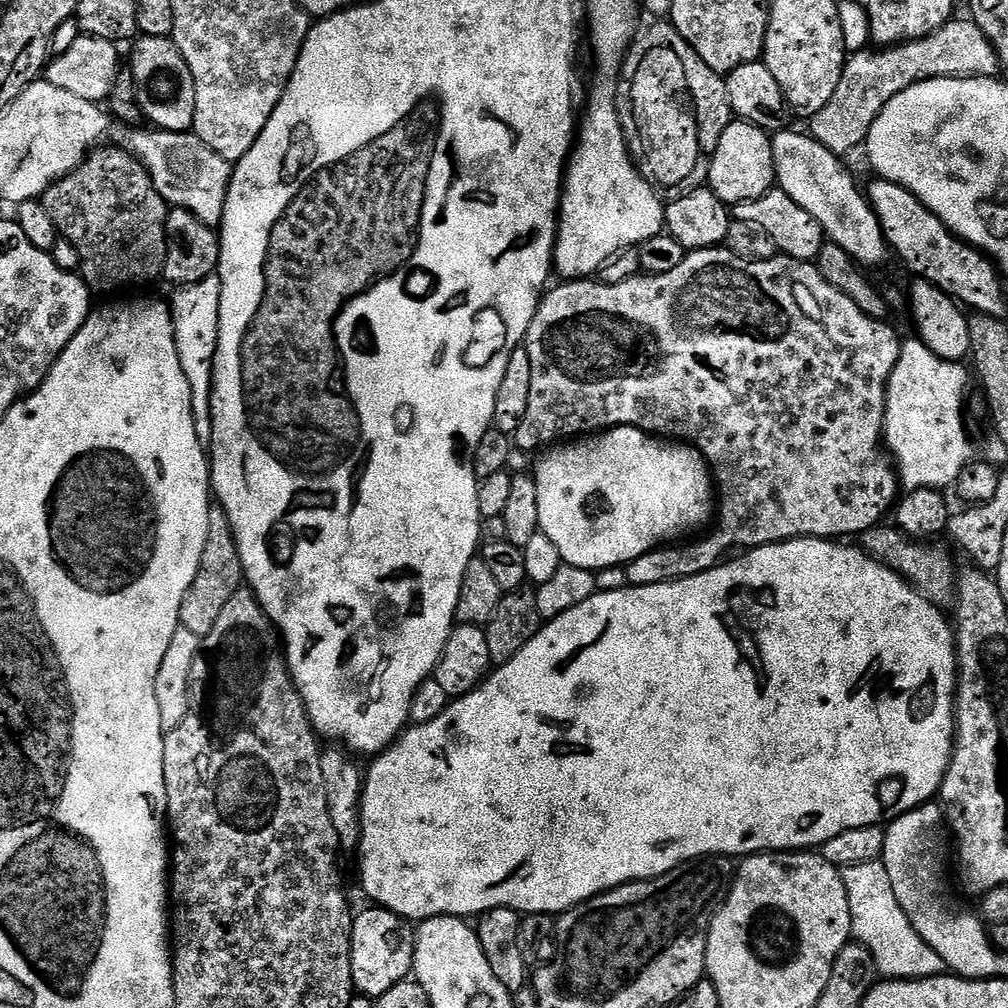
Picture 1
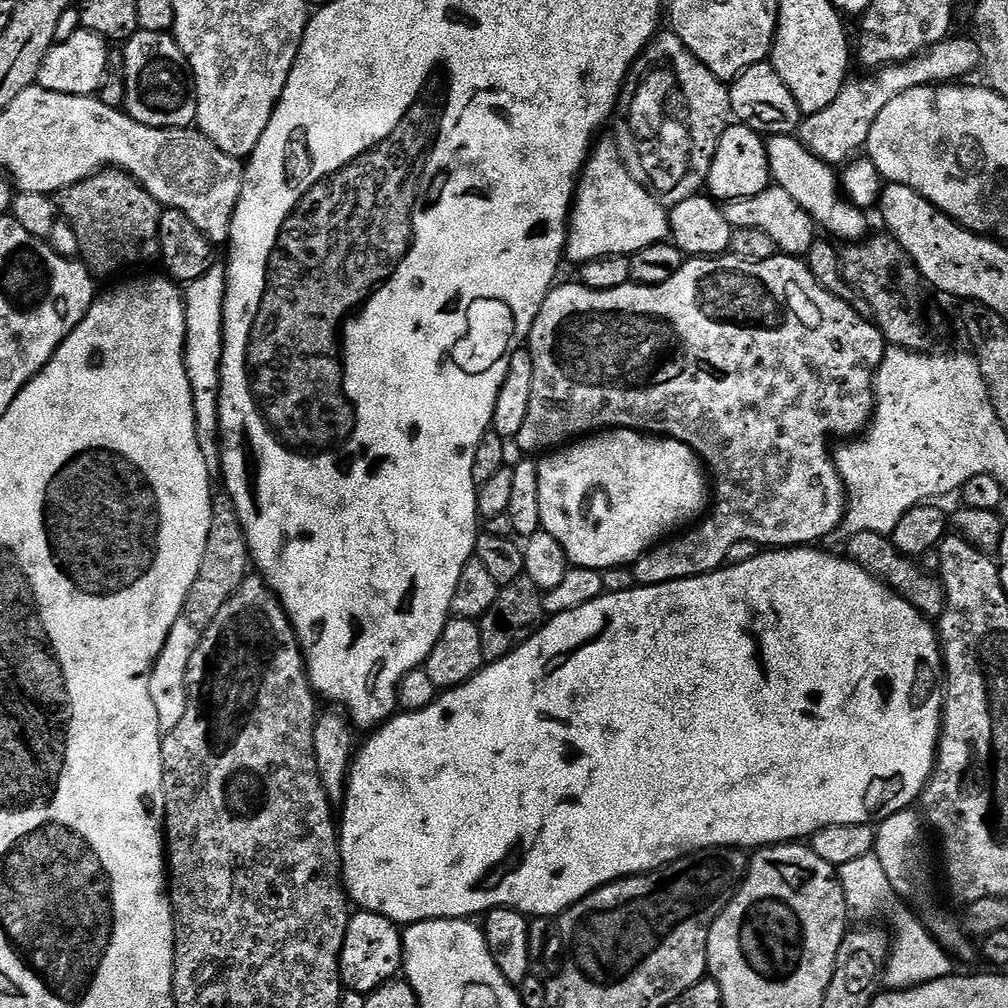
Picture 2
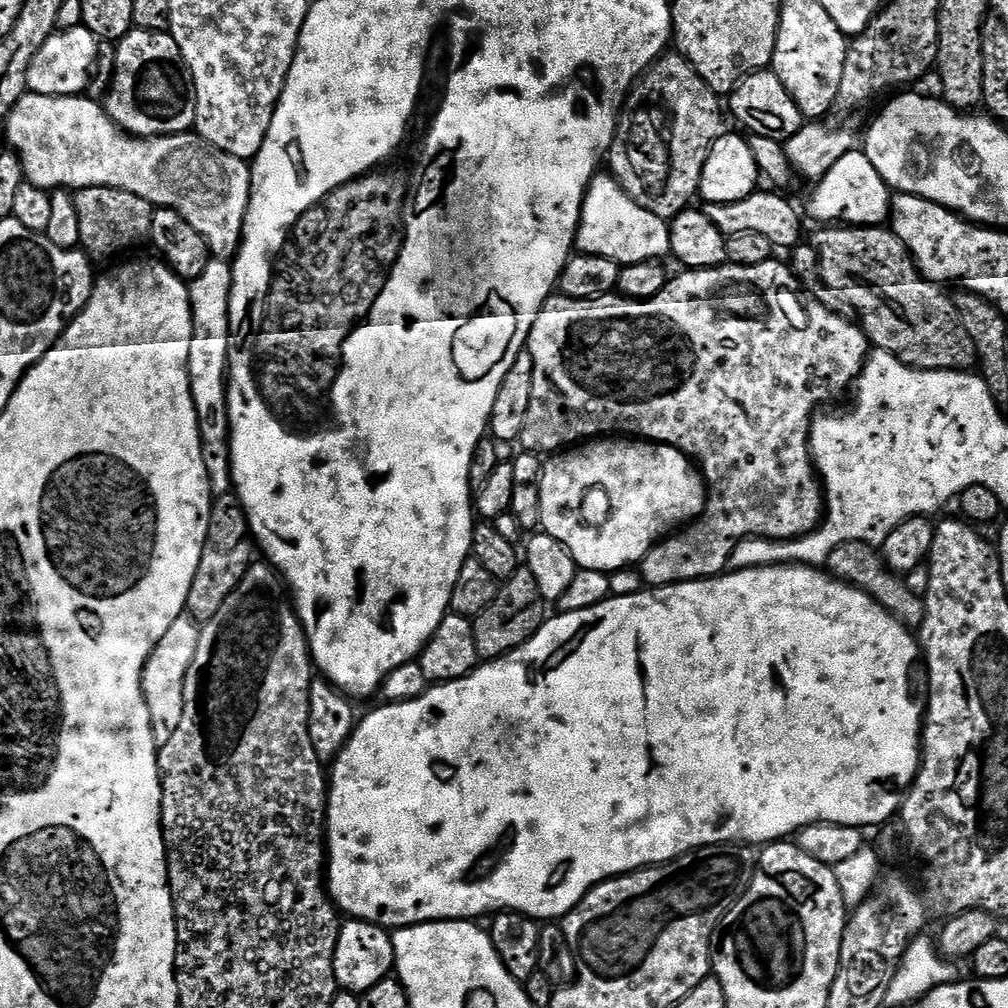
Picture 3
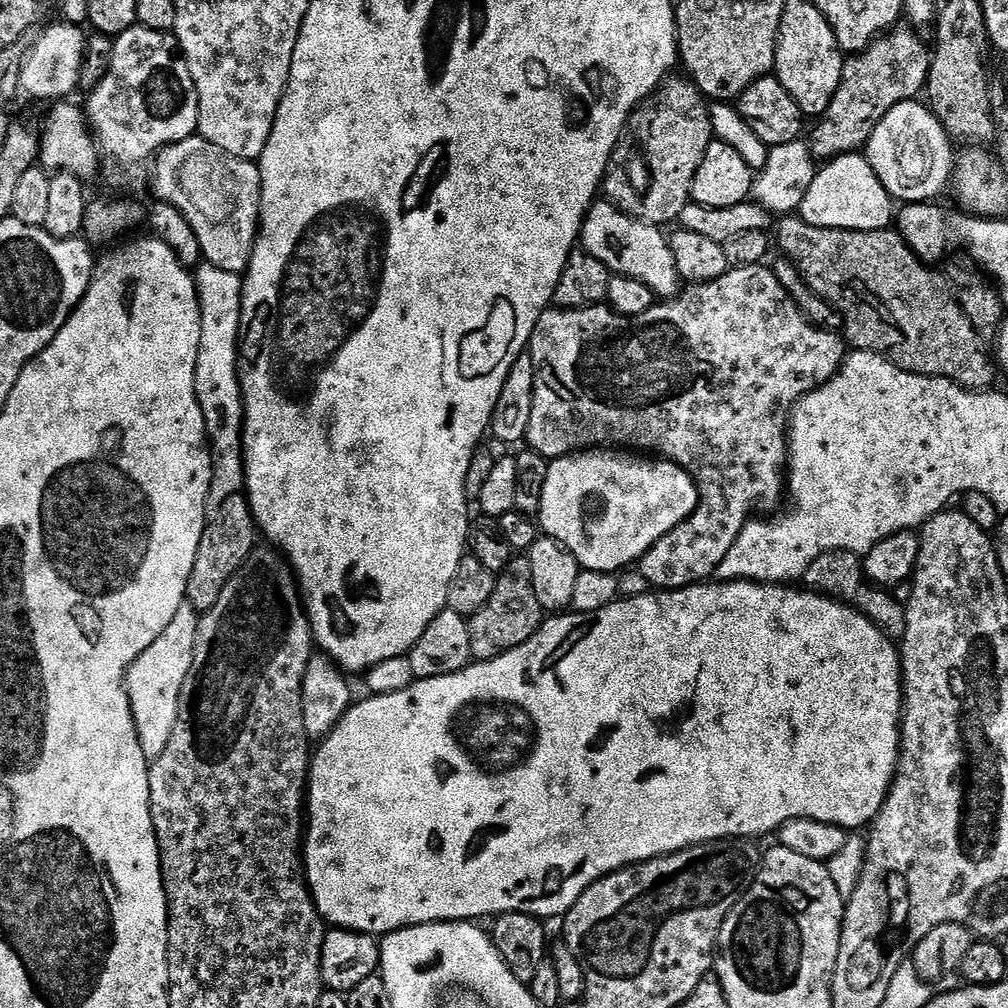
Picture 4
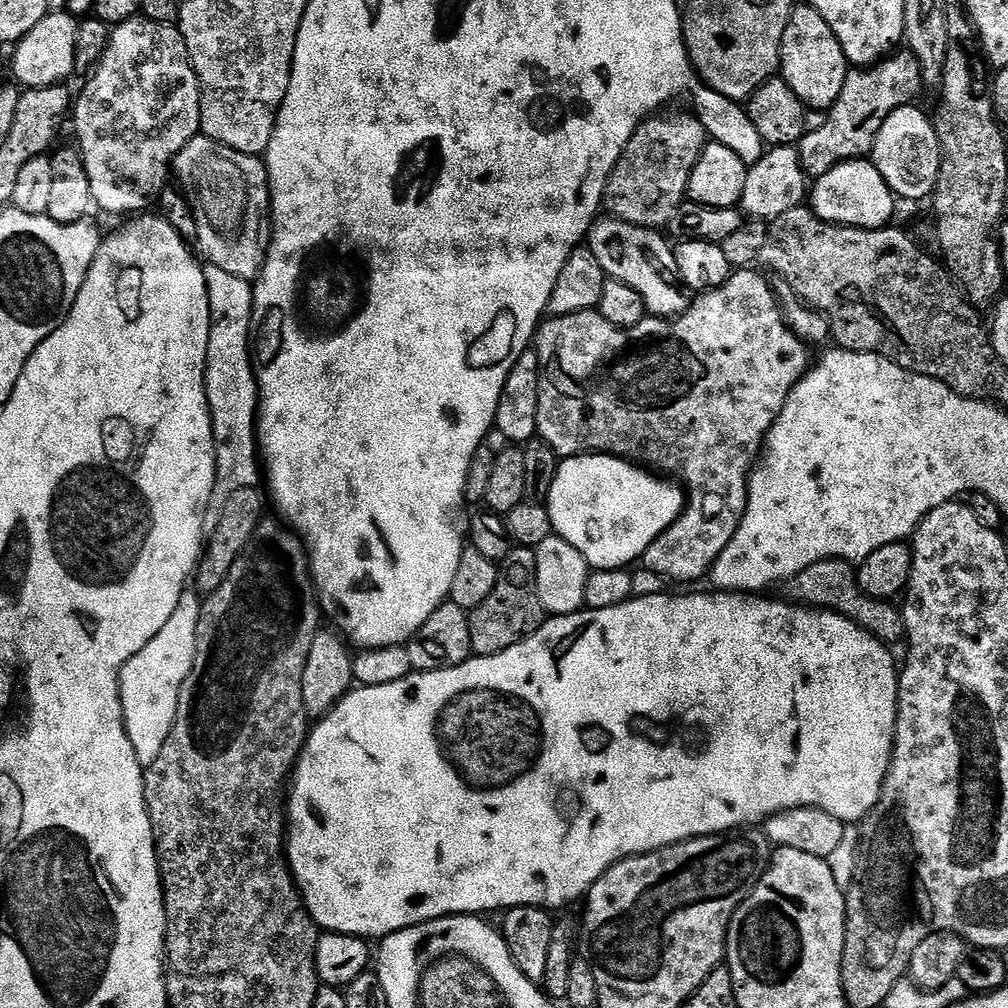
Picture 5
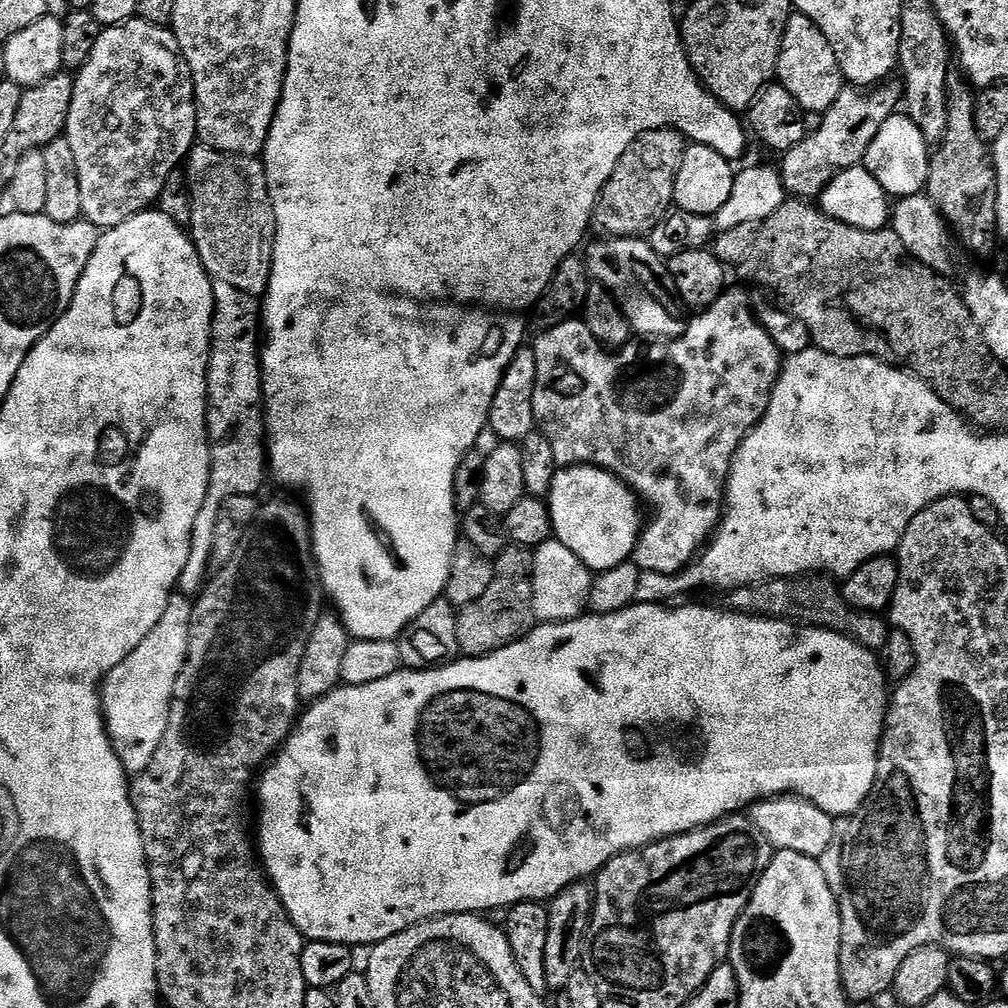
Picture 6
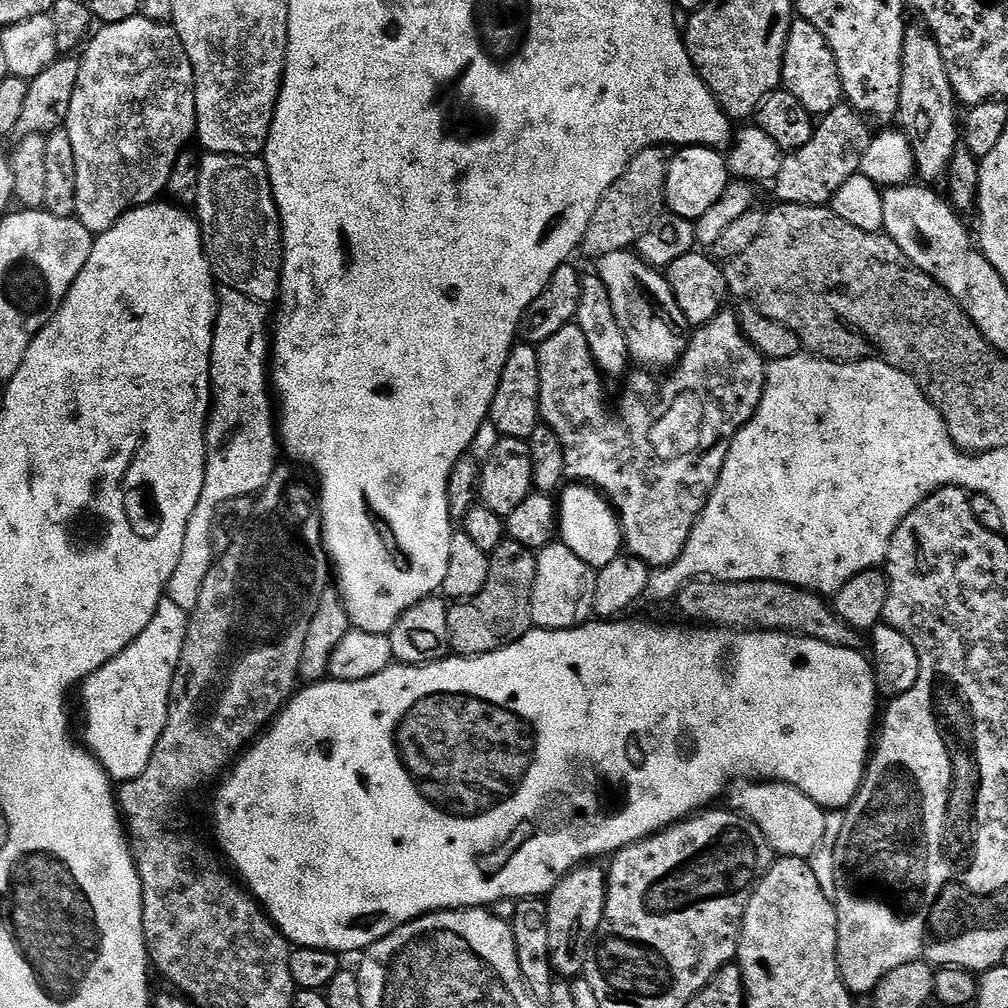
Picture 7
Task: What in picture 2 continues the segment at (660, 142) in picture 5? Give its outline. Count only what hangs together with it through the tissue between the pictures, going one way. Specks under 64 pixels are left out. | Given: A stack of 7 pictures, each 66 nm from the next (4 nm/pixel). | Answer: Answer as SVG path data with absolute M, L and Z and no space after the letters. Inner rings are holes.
M671 30L661 31L656 39L648 45L648 48L649 50L656 50L656 54L660 50L666 50L664 56L672 56L674 64L678 66L678 76L682 80L682 86L684 86L684 90L690 98L690 104L692 104L692 122L694 122L692 132L694 132L694 140L696 140L694 142L694 160L692 160L694 162L694 174L690 174L690 178L682 178L680 188L674 184L666 194L656 196L656 199L664 205L665 209L671 210L678 202L697 195L708 183L710 166L714 162L718 142L724 131L728 129L730 117L732 116L732 107L728 97L729 85L714 74L710 74L710 70L706 70L706 66L702 62L698 62L695 54Z

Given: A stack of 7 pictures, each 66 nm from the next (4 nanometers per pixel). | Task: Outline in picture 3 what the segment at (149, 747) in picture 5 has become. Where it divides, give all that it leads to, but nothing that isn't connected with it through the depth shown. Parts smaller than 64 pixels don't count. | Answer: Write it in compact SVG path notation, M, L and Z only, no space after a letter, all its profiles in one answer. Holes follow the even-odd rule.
M187 614L179 616L174 622L174 626L170 626L170 630L166 630L162 642L158 642L158 646L152 651L144 667L142 690L146 698L146 706L150 710L152 729L157 745L170 742L170 734L174 734L174 730L178 730L178 722L182 722L184 683L186 674L194 662L194 654L198 654L200 630L201 625L191 616Z

